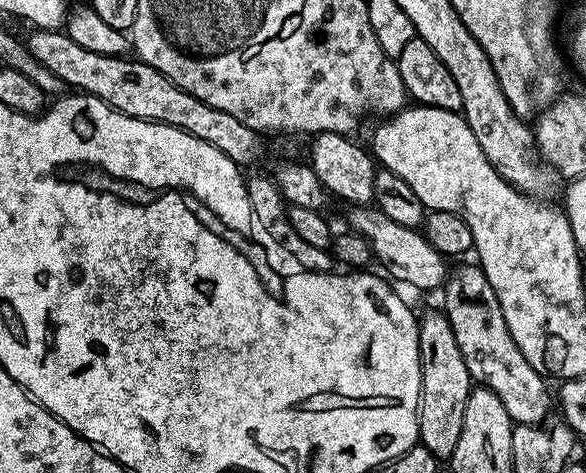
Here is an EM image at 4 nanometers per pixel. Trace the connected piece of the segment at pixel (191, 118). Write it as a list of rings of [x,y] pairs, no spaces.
[[[31,30],[28,33],[25,43],[33,58],[37,58],[37,62],[41,62],[45,70],[53,70],[53,74],[57,74],[57,78],[61,78],[68,89],[101,98],[110,108],[115,108],[126,116],[185,130],[193,134],[193,138],[201,138],[201,142],[217,146],[217,150],[221,150],[225,158],[237,165],[255,164],[262,158],[260,133],[245,126],[245,122],[237,122],[233,114],[225,114],[225,110],[217,110],[217,106],[209,106],[209,102],[193,98],[193,94],[181,90],[181,86],[165,78],[165,74],[153,70],[153,66],[143,60],[127,60],[126,55],[106,56],[93,50],[85,50],[77,46],[77,42],[73,42],[73,38],[69,38],[63,30]]]

